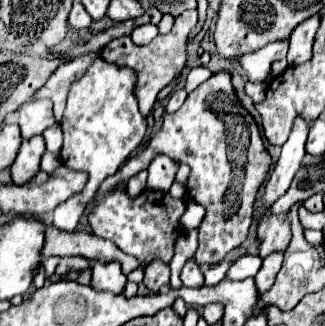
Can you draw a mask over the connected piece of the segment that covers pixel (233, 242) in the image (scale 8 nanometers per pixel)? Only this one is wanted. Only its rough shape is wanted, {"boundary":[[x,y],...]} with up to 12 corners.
{"boundary":[[227,72],[189,92],[107,194],[157,154],[191,168],[207,210],[197,264],[247,238],[271,166]]}

